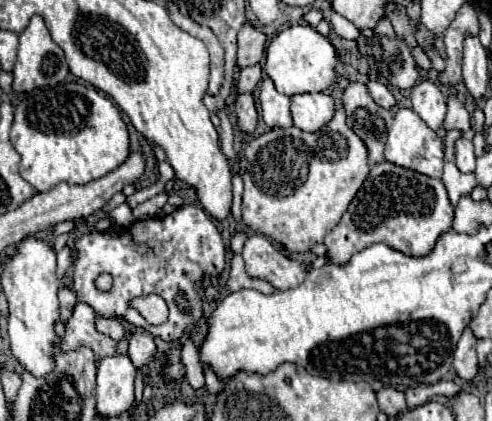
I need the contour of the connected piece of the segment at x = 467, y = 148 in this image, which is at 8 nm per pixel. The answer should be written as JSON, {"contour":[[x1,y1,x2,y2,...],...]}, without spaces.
{"contour":[[469,139,455,141,455,165,463,173,475,171,475,153,473,153,473,143]]}

